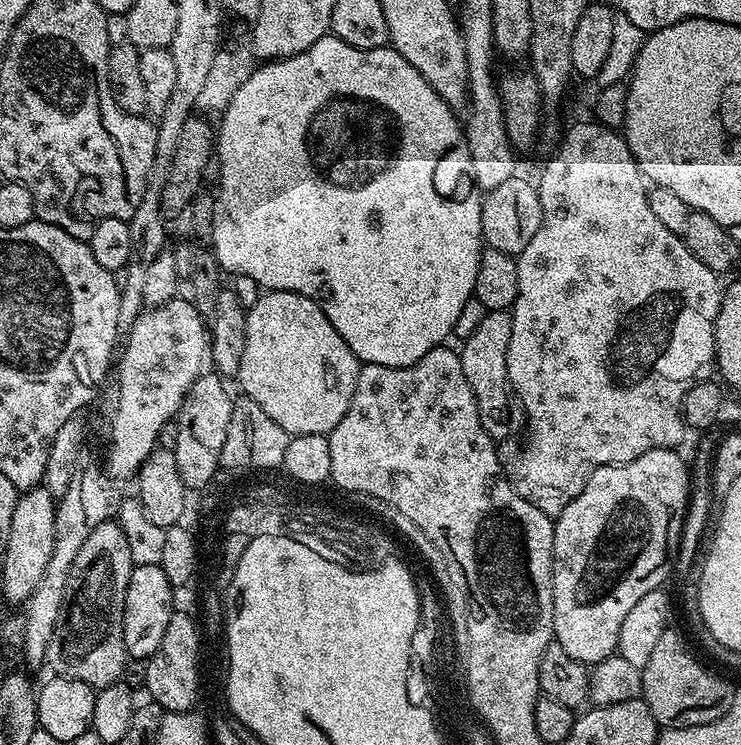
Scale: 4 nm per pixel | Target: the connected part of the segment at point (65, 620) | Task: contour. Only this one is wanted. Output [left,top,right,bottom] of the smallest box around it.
[46,519,134,690]

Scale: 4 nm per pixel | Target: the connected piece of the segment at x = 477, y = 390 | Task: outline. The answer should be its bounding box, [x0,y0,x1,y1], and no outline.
[459,311,522,442]

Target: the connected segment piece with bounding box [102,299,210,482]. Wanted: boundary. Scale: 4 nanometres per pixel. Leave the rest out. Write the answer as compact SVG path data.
M174 299L157 308L148 308L127 329L126 339L118 356L120 377L116 380L116 396L120 401L117 402L116 409L112 412L112 421L108 424L108 453L102 456L103 467L113 481L120 482L127 476L128 479L135 477L140 471L142 462L146 462L146 458L157 447L158 430L162 430L166 422L175 420L190 386L205 371L209 348L210 336L206 331L205 317L201 316L196 305L190 301Z

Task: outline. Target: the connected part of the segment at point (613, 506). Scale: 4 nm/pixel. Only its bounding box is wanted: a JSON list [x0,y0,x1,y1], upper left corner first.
[552,448,689,665]

